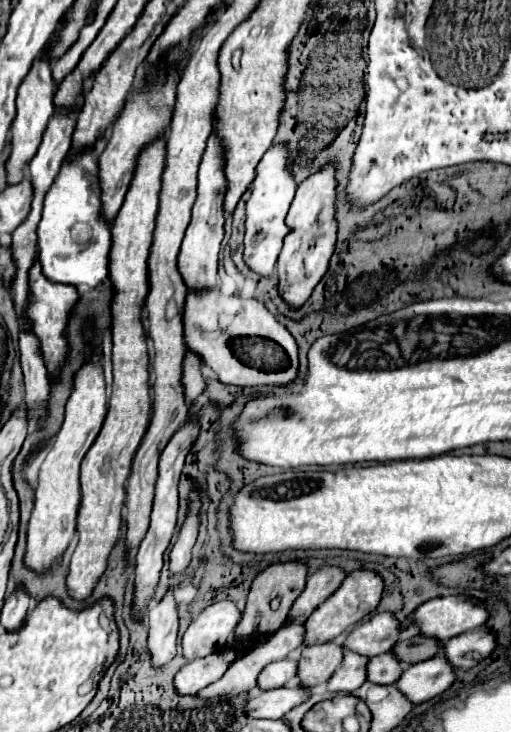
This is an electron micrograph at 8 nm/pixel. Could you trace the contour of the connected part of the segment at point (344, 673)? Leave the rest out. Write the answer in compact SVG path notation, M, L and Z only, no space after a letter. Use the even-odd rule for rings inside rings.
M346 650L344 660L340 668L334 672L334 676L328 680L328 690L330 692L354 692L366 682L366 664L368 656L356 654L352 650Z

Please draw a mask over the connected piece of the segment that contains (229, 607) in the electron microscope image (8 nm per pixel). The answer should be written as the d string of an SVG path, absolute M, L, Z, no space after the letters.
M222 600L204 608L182 636L184 658L196 660L220 652L220 648L232 642L240 618L242 612L232 600Z

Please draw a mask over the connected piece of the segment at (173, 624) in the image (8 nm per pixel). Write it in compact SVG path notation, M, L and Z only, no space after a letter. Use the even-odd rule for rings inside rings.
M170 586L164 598L148 612L150 634L148 648L152 662L164 666L176 656L176 634L178 634L178 604L174 600L174 586Z

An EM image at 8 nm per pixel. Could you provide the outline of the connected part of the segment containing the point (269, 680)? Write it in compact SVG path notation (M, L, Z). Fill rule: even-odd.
M280 660L280 662L272 662L268 664L268 668L264 668L258 676L258 688L260 690L272 690L272 688L280 688L286 682L294 680L298 672L298 662L296 660Z

